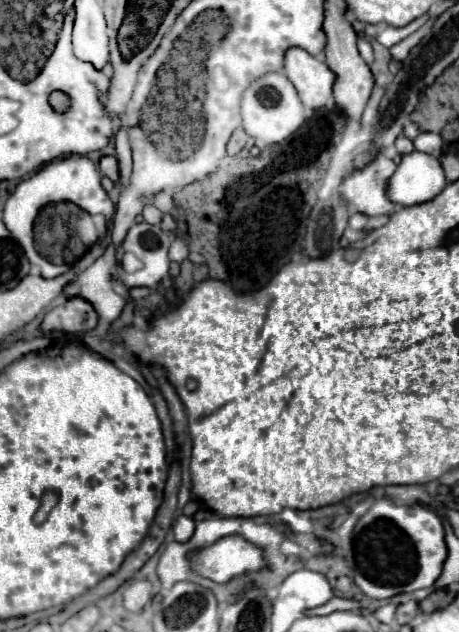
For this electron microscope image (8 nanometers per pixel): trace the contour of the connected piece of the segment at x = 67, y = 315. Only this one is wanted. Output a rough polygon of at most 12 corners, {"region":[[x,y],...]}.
{"region":[[80,297],[66,299],[42,321],[42,331],[88,333],[98,315]]}

